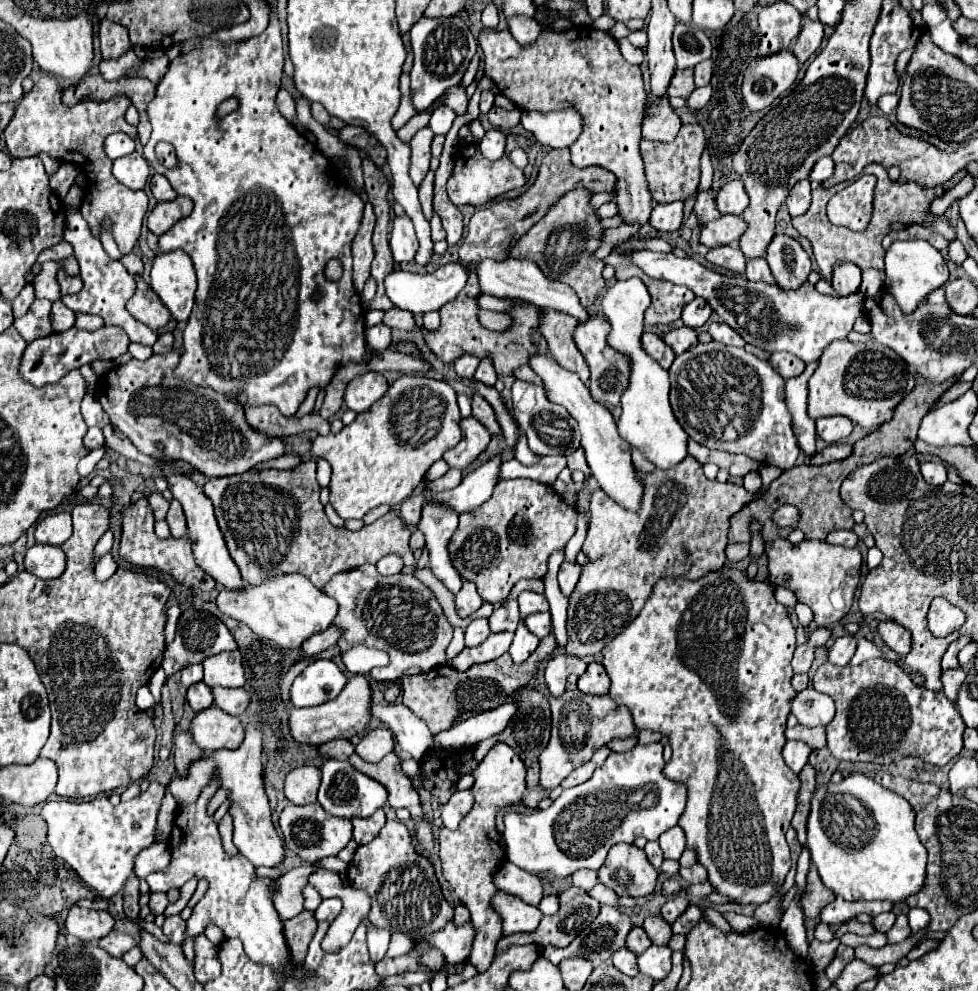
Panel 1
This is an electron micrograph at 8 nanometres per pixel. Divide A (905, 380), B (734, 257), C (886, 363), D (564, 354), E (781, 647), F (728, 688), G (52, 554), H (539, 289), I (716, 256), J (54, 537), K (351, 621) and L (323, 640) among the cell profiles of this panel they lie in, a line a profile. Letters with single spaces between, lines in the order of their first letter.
A C
B I
D
E F
G
H
J
K
L

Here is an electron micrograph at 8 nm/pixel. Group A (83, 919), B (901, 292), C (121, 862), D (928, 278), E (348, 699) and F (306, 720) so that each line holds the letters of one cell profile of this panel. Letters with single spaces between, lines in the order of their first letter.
A
B D
C
E F

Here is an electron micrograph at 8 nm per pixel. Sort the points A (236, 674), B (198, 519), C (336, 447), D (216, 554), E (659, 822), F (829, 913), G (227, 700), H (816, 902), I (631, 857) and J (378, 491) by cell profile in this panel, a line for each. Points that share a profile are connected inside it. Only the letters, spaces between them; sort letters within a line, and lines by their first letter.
A
B D
C J
E
F
G
H
I

